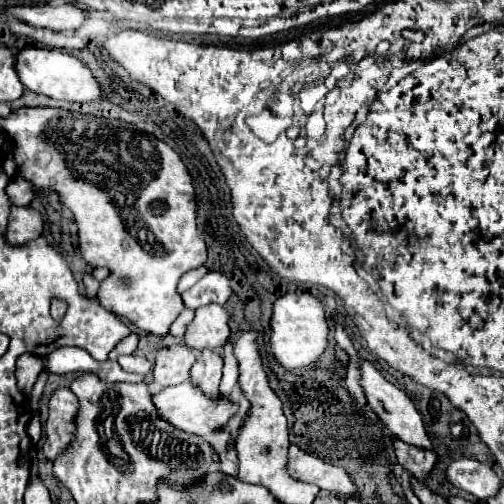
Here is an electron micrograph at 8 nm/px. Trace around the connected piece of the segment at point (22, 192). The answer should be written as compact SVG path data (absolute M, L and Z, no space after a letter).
M16 176L8 186L6 186L6 192L8 192L8 198L14 206L30 206L30 202L34 200L34 186L24 180L22 176Z

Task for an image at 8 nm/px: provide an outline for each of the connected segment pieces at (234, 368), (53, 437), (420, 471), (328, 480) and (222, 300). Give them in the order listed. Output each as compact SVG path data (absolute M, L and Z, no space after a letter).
M228 338L228 342L226 342L226 348L224 348L224 376L222 376L222 382L220 382L220 392L222 394L226 394L228 398L232 396L232 388L234 388L234 384L236 384L236 380L238 380L238 362L236 362L236 358L234 358L234 354L232 354L232 340Z
M60 388L50 398L50 416L46 422L44 456L54 462L74 442L76 414L80 410L78 398L70 388Z
M396 440L394 442L394 448L396 448L396 456L398 456L398 464L408 470L416 480L424 480L434 464L438 462L438 456L434 452L426 452L422 448L416 448L416 446L408 446L404 444L402 440Z
M296 444L290 446L290 466L288 466L288 470L290 470L290 474L294 474L294 478L302 478L304 482L316 484L322 490L342 494L344 498L358 496L356 484L352 482L348 472L344 472L340 466L328 464L328 462L316 458L316 456L302 452Z
M208 272L202 280L198 280L190 290L182 292L182 300L186 308L200 308L206 304L226 304L232 296L230 280L222 272Z

